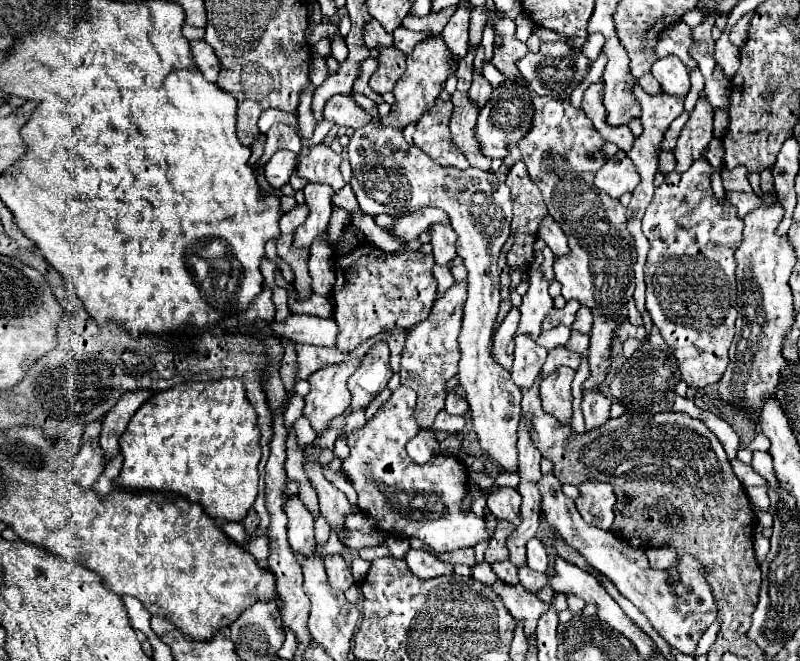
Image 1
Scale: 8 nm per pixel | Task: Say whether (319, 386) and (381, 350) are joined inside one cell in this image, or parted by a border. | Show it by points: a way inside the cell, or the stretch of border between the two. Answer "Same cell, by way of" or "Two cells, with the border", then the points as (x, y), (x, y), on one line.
Two cells, with the border (350, 406), (351, 394), (349, 394), (347, 382), (350, 375), (356, 370), (356, 367), (362, 362), (362, 358)

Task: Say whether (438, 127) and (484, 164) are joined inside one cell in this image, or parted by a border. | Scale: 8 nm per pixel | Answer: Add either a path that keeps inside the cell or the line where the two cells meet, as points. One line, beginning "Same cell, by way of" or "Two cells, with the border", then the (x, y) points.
Two cells, with the border (451, 101), (453, 103), (453, 111), (449, 120), (449, 126), (452, 132), (452, 141), (464, 152), (465, 158), (468, 158), (471, 166)

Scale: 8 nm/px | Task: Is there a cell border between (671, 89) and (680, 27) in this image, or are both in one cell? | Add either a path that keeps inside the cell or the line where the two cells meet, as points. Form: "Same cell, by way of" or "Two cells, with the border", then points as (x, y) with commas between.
Two cells, with the border (657, 59), (663, 59), (668, 55), (675, 55), (676, 57), (679, 57), (682, 60), (682, 63), (687, 67), (689, 73)

